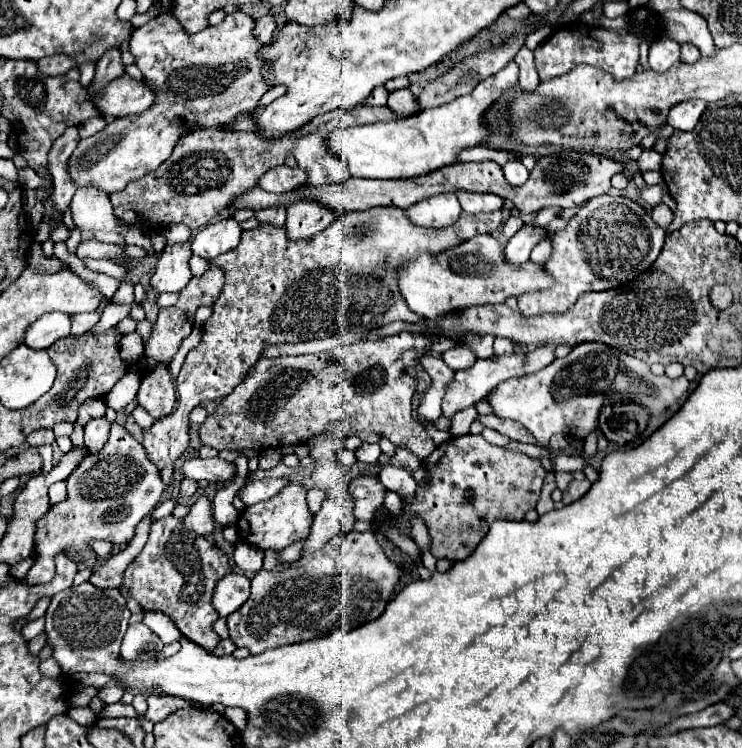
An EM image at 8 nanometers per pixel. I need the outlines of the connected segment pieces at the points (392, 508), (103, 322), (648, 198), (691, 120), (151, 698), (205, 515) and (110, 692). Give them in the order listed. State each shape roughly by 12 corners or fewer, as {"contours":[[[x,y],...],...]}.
{"contours":[[[387,490],[383,506],[396,518],[402,508],[398,494]],[[111,301],[92,332],[102,333],[129,315],[132,304]],[[660,185],[640,189],[644,201],[656,207],[662,203],[664,189]],[[700,99],[674,105],[668,125],[680,131],[692,131],[704,113]],[[148,695],[146,719],[158,723],[182,707],[192,707],[180,697]],[[200,497],[182,519],[184,527],[208,537],[214,531],[212,505]],[[108,683],[96,693],[102,703],[118,703],[124,689]]]}

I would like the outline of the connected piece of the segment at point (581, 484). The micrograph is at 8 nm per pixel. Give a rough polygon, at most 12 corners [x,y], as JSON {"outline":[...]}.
{"outline":[[570,481],[564,491],[564,505],[588,493],[590,481]]}

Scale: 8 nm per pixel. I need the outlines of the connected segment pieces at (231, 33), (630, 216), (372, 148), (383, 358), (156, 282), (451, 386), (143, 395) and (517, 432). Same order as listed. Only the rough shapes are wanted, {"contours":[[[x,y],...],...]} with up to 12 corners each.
{"contours":[[[162,13],[130,53],[156,107],[80,139],[68,175],[106,195],[154,171],[196,121],[268,91],[254,19],[196,35]],[[592,197],[552,235],[554,287],[524,315],[560,313],[658,259],[664,229],[628,197]],[[500,73],[446,105],[328,135],[352,177],[410,179],[484,141]],[[400,333],[258,359],[202,423],[218,451],[298,445],[340,421],[424,459]],[[168,245],[150,277],[158,293],[188,285],[190,247]],[[526,353],[478,359],[456,371],[442,415],[482,401],[496,385],[526,373]],[[156,365],[136,395],[154,419],[174,409],[168,365]],[[478,415],[484,427],[520,441],[536,443],[524,425],[496,415]]]}

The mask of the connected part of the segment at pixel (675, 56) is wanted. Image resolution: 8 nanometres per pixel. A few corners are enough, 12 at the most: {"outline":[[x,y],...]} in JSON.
{"outline":[[664,35],[650,45],[648,65],[670,69],[680,59],[680,45]]}

